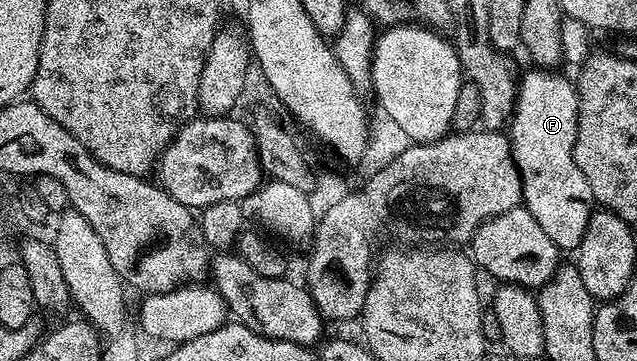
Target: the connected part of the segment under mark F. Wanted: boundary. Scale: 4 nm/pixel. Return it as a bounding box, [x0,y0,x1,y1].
[509,70,597,250]

